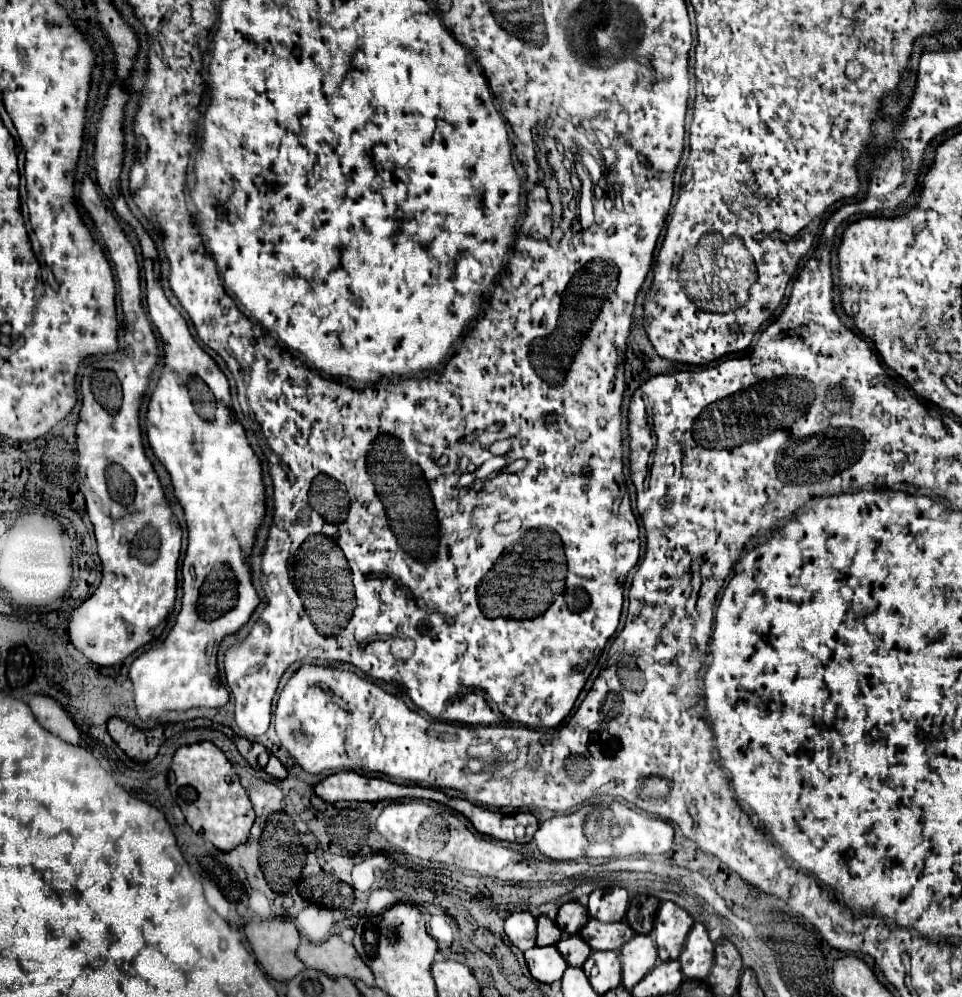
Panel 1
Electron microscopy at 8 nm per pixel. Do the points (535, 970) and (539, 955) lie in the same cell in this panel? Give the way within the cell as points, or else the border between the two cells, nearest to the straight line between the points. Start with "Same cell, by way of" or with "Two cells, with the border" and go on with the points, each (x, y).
Same cell, by way of (541, 963)

